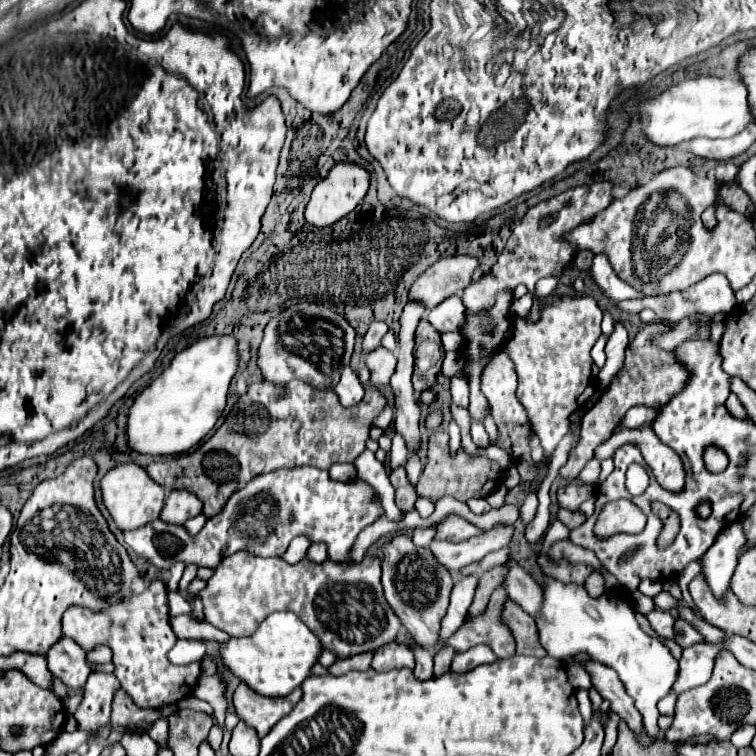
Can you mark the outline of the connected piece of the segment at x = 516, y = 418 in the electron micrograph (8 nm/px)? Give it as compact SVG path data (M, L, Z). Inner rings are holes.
M499 351L493 356L491 361L487 364L481 376L481 391L492 408L492 418L498 424L500 430L500 438L498 438L498 446L504 448L512 460L516 460L516 456L524 456L524 450L530 448L528 446L528 436L532 434L532 426L526 414L526 408L518 402L516 398L516 389L518 385L517 374L514 369L513 362L508 355ZM520 448L520 450L518 450Z

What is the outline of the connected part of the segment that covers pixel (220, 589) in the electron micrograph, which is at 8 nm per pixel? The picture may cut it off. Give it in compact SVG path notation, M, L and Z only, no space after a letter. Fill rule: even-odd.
M236 552L216 568L214 576L208 580L208 586L200 592L204 602L204 618L212 626L228 632L230 636L248 636L254 634L256 628L268 614L278 610L294 612L322 642L326 650L336 654L336 658L350 658L360 652L372 652L380 648L384 642L396 638L400 620L392 614L386 604L380 586L380 558L366 556L362 562L332 562L326 560L322 564L302 560L298 564L288 564L282 558L260 558L244 552Z

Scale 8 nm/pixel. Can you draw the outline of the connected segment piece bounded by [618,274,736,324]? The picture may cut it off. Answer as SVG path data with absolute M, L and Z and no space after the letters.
M712 274L712 276L704 278L702 282L698 282L696 286L692 286L692 288L688 288L684 292L670 292L670 294L660 294L660 296L642 296L642 298L624 300L624 302L618 304L618 308L626 310L626 312L632 312L632 314L638 314L638 312L650 308L650 310L656 312L656 316L660 320L666 320L670 324L680 322L680 318L684 318L688 314L694 314L694 312L704 312L704 314L730 312L734 306L736 306L736 298L734 298L730 282L728 282L728 278L724 274Z

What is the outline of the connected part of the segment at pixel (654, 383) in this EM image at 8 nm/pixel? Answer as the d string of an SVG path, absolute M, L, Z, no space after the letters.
M650 324L644 330L638 332L638 336L630 342L628 350L626 350L626 362L624 368L614 376L610 388L602 394L602 398L584 414L582 418L582 438L580 444L576 446L576 450L572 450L568 454L568 462L560 468L560 476L566 480L574 480L578 478L580 470L586 466L588 460L592 460L594 456L594 448L608 440L618 424L618 420L632 408L638 404L644 406L654 406L660 408L662 404L666 404L672 396L676 396L676 392L680 392L686 386L688 380L688 372L684 370L684 366L680 366L674 358L674 352L664 352L660 350L652 338L660 332L666 332L670 326L666 324Z

